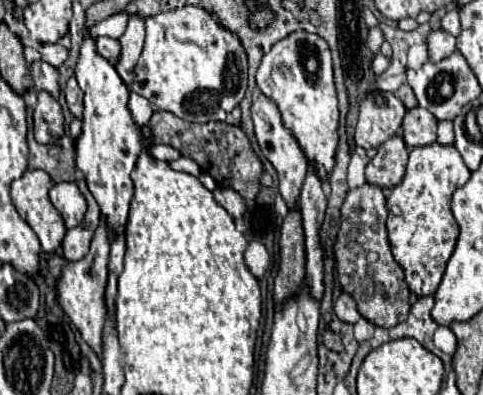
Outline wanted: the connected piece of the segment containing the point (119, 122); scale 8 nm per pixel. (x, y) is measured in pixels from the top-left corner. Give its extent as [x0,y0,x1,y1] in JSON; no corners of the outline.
[74,30,142,236]

